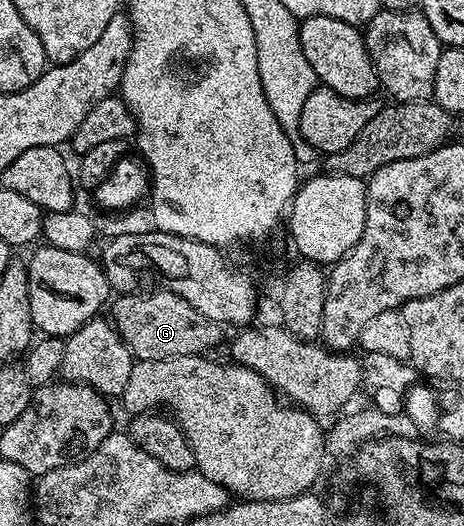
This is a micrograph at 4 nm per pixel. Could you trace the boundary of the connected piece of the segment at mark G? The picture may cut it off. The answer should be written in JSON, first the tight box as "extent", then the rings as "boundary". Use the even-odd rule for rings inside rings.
{"extent":[109,288,224,362],"boundary":[[[160,288],[152,294],[139,293],[119,294],[109,306],[110,321],[123,337],[123,343],[130,348],[132,358],[144,362],[173,356],[206,355],[222,340],[224,327],[209,320],[209,316],[201,316],[193,304],[181,300],[181,296],[172,290]]]}

